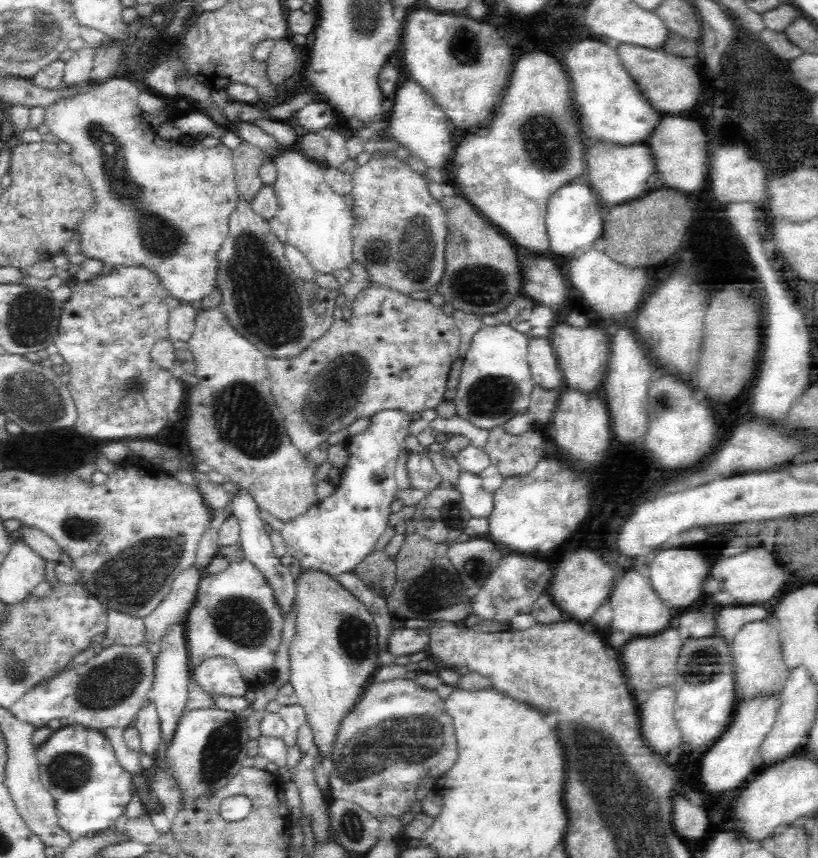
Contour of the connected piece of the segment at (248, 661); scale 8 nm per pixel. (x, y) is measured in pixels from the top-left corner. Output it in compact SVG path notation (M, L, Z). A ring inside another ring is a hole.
M249 560L229 562L222 572L204 573L195 601L186 614L186 644L190 668L193 669L205 658L225 656L236 661L244 680L254 689L273 682L273 663L281 642L283 617L273 597L271 586Z

